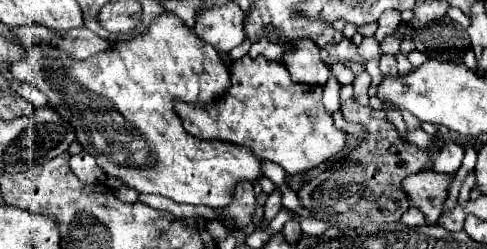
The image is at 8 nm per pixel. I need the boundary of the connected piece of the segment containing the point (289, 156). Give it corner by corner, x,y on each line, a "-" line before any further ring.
244,55
242,59
234,61
230,69
232,85
224,93
222,99
210,103
210,105
188,105
188,103
176,103
176,113
180,115
184,129
202,141
226,141
236,143
240,147
246,147
250,151
256,151
258,157
268,159
276,165
280,165
288,175
306,173
320,163
326,163
330,157
340,153
346,147
348,133
336,129
332,115
322,105
322,87
306,87
300,83
294,83
290,79
290,73
286,67
282,67
280,61
270,61
264,57
250,59

